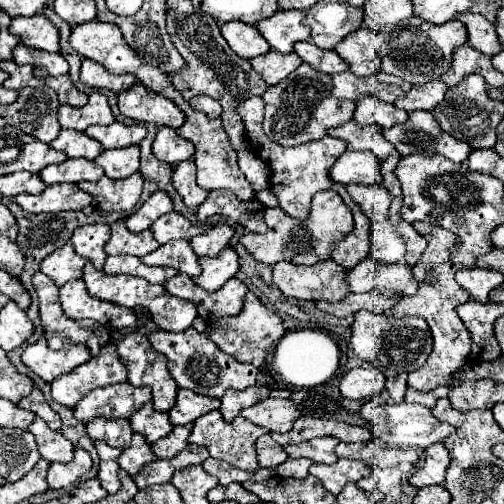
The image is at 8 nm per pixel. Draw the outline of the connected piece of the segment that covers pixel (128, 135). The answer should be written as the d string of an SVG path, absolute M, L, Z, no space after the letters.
M115 121L107 127L93 125L85 131L85 135L97 139L103 145L103 149L115 149L115 147L129 147L129 145L141 143L141 139L145 139L147 135L147 127L145 125L125 125L125 123Z

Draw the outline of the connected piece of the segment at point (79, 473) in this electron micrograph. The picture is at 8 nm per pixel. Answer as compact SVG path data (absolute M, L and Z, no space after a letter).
M75 449L75 457L69 463L51 463L47 471L49 489L61 489L77 483L91 469L91 455L83 449Z

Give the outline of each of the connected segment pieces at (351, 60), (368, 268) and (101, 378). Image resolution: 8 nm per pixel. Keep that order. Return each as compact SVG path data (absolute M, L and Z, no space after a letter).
M361 25L357 31L347 35L335 49L355 75L373 75L379 71L379 55L373 47L373 31Z
M365 257L347 273L347 283L353 293L367 293L371 289L387 289L400 296L417 293L417 281L411 267L405 263L377 263Z
M107 343L101 355L95 355L85 365L79 365L73 371L57 377L51 383L51 395L57 403L75 407L91 389L123 381L127 381L127 365L117 355L117 347Z

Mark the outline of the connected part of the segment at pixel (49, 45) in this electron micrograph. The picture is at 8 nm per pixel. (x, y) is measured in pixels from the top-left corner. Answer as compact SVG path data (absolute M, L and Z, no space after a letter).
M13 17L9 31L21 37L21 43L43 51L59 51L59 29L45 17Z

